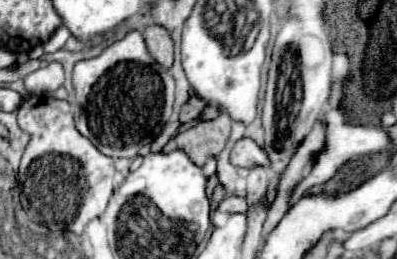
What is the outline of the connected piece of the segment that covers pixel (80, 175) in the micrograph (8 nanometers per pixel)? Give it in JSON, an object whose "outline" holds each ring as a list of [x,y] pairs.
{"outline":[[[27,96],[17,110],[17,120],[21,130],[29,132],[31,140],[21,160],[19,168],[19,188],[21,188],[21,206],[25,214],[37,222],[47,226],[49,230],[69,230],[73,234],[81,234],[85,224],[97,216],[101,216],[107,208],[107,202],[113,194],[113,176],[115,166],[113,158],[101,154],[77,128],[73,122],[73,114],[69,102],[55,100],[51,96]]]}

